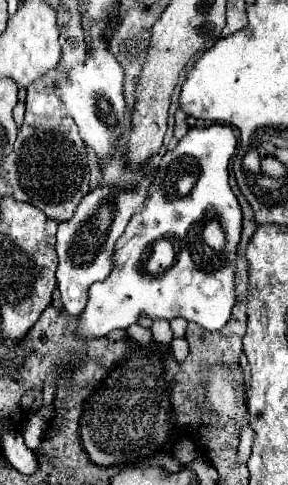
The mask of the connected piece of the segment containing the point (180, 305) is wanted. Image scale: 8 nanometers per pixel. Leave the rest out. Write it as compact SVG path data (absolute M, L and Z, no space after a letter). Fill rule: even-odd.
M216 123L206 129L192 127L186 133L186 137L182 137L182 141L162 157L160 167L154 175L154 185L148 191L144 209L138 211L128 221L126 231L122 233L122 237L116 243L114 267L112 267L108 279L102 283L94 283L88 291L88 303L84 307L84 313L78 317L78 327L76 327L76 339L78 339L78 343L82 343L82 347L86 347L86 343L90 339L106 337L114 329L128 329L130 325L134 325L138 321L140 315L148 315L152 321L158 321L158 319L172 321L176 317L182 317L186 321L198 323L200 327L204 327L208 331L220 331L228 323L230 311L234 307L234 259L236 259L236 247L238 247L240 229L242 229L242 211L240 211L240 205L228 185L228 163L230 163L234 149L236 149L236 135L234 135L232 127ZM186 175L194 177L194 187L190 189L188 195L180 195L178 181ZM208 213L212 213L218 219L218 223L222 225L222 231L226 235L224 249L220 249L220 251L210 249L202 239L202 231L204 231L206 223L210 221ZM164 237L174 241L176 257L174 257L174 265L166 273L154 277L154 275L146 273L146 269L144 269L144 255L152 247L154 241L164 239Z

